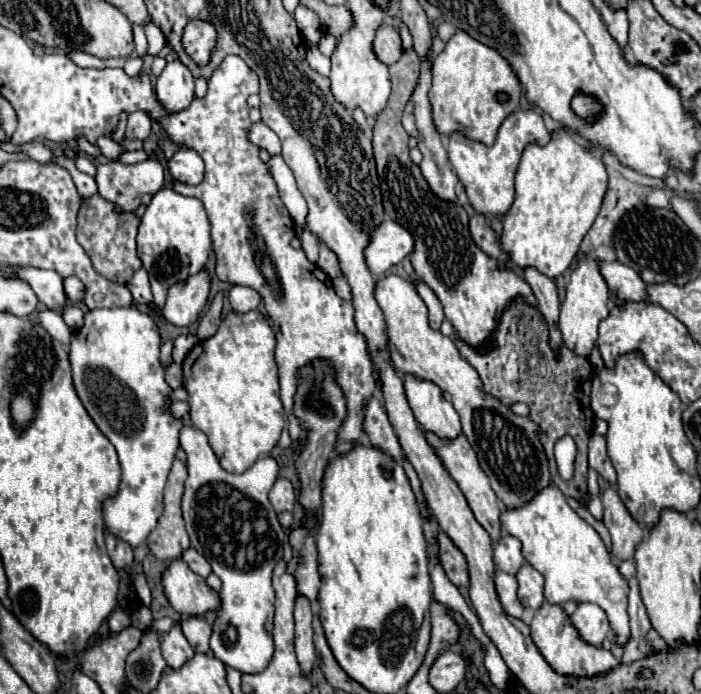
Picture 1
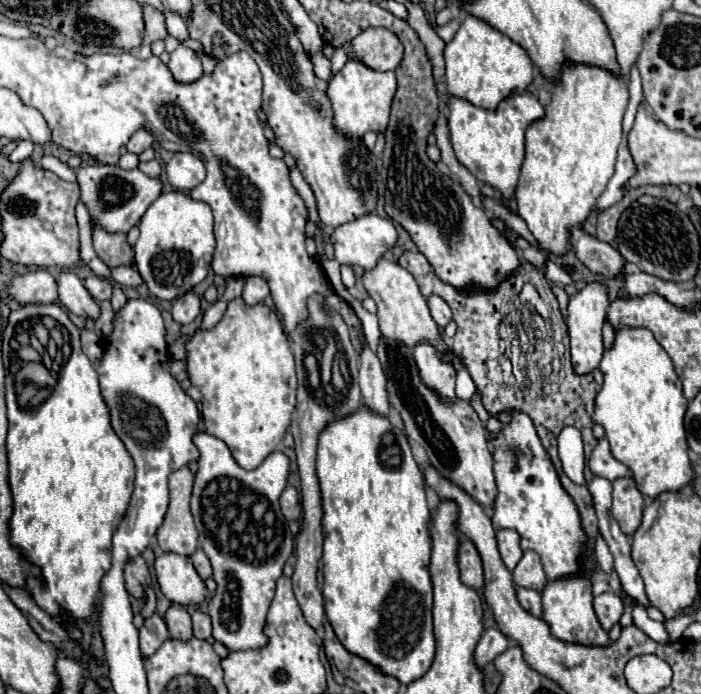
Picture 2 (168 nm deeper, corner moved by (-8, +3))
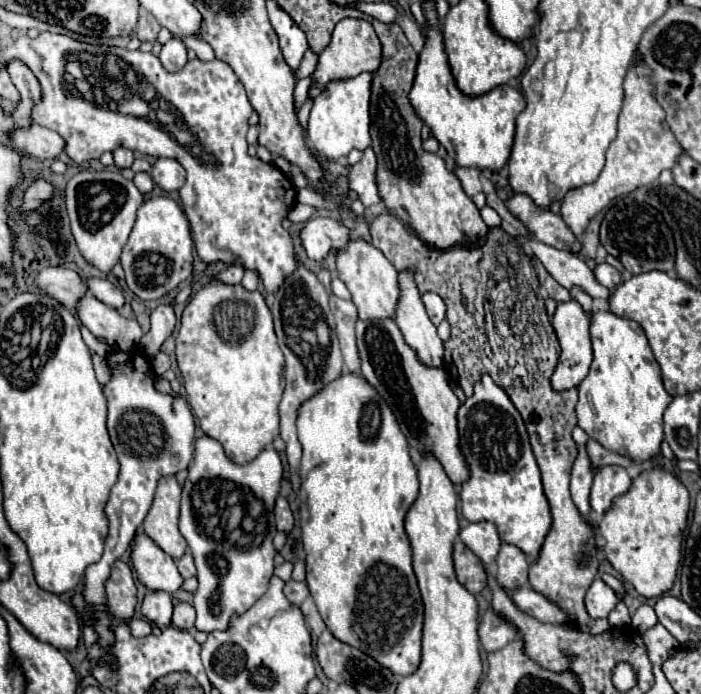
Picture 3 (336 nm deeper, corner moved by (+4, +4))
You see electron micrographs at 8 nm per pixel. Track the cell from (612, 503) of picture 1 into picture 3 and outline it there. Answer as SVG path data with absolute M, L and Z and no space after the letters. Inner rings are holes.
M604 466L594 474L594 484L590 492L590 506L596 514L606 514L612 508L614 498L626 494L632 486L632 478L620 466Z

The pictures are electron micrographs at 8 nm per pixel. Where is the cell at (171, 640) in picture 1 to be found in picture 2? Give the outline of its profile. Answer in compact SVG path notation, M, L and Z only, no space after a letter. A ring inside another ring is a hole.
M172 603L170 609L164 615L170 637L174 639L190 639L192 637L192 621L190 621L190 613L186 607Z

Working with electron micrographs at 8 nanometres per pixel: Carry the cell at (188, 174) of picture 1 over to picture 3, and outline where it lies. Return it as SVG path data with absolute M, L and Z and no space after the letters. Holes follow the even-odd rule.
M158 158L152 164L150 176L152 176L154 184L160 186L164 192L180 190L182 184L186 182L186 170L174 158Z

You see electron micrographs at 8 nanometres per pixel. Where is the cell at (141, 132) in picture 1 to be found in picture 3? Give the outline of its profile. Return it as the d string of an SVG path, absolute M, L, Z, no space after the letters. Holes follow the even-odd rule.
M120 146L120 148L114 150L114 162L116 162L118 168L130 168L132 162L134 162L134 152Z

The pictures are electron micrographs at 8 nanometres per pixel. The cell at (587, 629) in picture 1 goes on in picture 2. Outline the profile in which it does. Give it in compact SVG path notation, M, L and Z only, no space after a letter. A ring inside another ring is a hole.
M606 591L598 597L594 597L594 611L600 619L600 625L610 631L614 623L618 623L622 615L622 599L614 591Z

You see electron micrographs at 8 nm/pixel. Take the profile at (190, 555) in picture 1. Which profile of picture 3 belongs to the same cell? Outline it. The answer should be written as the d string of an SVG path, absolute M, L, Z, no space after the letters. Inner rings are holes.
M186 550L186 554L184 554L176 564L178 564L178 570L180 570L182 578L192 578L192 576L196 576L196 568L194 568L194 560L192 560L190 550Z

